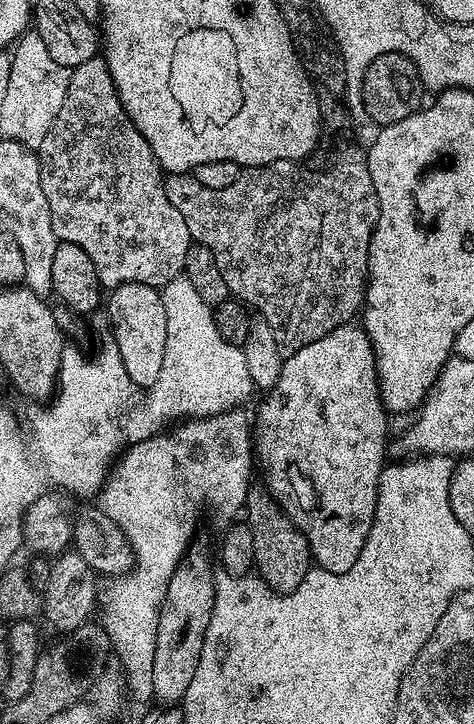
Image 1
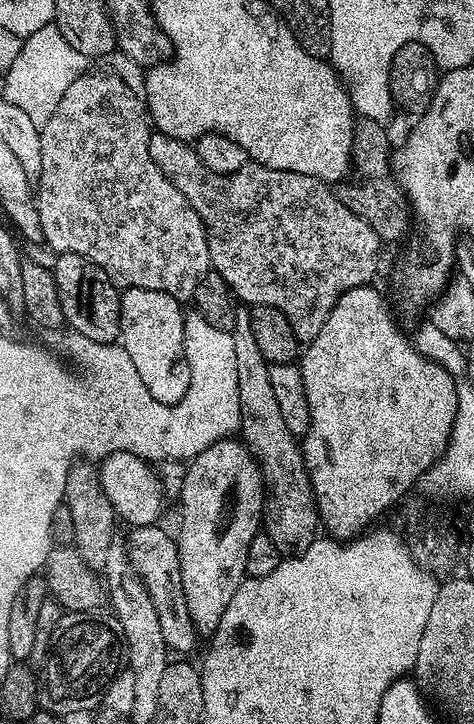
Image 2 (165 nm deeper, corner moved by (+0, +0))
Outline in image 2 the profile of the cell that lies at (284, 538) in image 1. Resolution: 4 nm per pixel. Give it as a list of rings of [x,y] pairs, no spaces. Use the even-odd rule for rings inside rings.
[[[237,311],[236,325],[232,327],[231,334],[234,338],[234,358],[238,362],[239,435],[242,443],[256,457],[264,483],[262,532],[270,538],[270,542],[274,542],[281,557],[300,556],[318,539],[321,527],[316,496],[312,493],[312,483],[304,465],[304,453],[297,437],[286,430],[282,409],[278,407],[274,390],[270,387],[269,363],[262,350],[258,350],[258,342],[254,342],[247,311]]]

